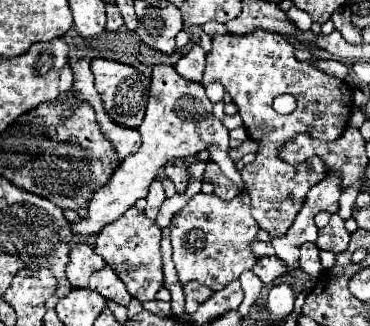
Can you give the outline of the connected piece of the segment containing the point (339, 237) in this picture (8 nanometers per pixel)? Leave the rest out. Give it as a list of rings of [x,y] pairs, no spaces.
[[[335,213],[335,215],[331,215],[329,225],[319,229],[317,247],[333,251],[333,253],[339,253],[339,251],[347,249],[349,237],[351,237],[351,233],[345,229],[345,221]]]

